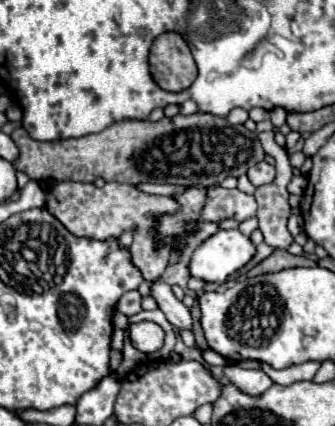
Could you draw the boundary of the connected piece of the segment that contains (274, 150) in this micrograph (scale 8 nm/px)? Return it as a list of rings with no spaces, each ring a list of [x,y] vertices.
[[[273,131],[259,133],[257,137],[259,137],[259,141],[261,141],[265,153],[275,159],[275,169],[277,169],[275,181],[269,183],[269,185],[261,185],[261,187],[257,187],[257,191],[255,191],[255,199],[257,199],[257,205],[259,205],[259,211],[257,211],[259,229],[263,231],[263,237],[265,237],[265,243],[267,243],[267,245],[277,247],[277,249],[287,249],[287,247],[293,243],[293,237],[291,237],[289,231],[287,231],[287,217],[289,217],[289,213],[291,213],[291,207],[289,207],[289,203],[287,203],[287,199],[289,199],[287,183],[289,183],[291,177],[293,177],[293,173],[291,173],[293,167],[291,167],[291,163],[289,163],[289,157],[287,157],[287,153],[285,153],[285,147],[281,147],[281,145],[275,143],[275,133],[273,133]]]

